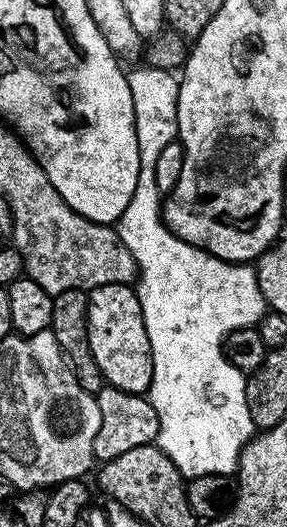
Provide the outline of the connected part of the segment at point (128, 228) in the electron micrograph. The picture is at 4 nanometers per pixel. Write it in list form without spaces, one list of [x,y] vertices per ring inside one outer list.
[[[147,66],[146,79],[142,79],[139,83],[132,86],[132,105],[134,106],[134,124],[136,125],[136,137],[140,145],[140,179],[136,185],[136,194],[132,197],[132,201],[128,201],[128,209],[124,209],[124,213],[119,217],[116,224],[116,230],[120,241],[128,249],[128,253],[134,258],[134,264],[138,266],[138,274],[136,276],[136,290],[138,292],[138,300],[140,301],[140,309],[144,317],[144,329],[148,329],[148,345],[152,353],[152,381],[150,382],[150,390],[148,398],[152,409],[158,418],[158,438],[156,445],[161,451],[174,462],[176,469],[187,480],[195,479],[201,475],[229,475],[233,476],[238,470],[238,458],[247,443],[250,442],[255,434],[256,428],[252,421],[252,413],[248,413],[248,401],[246,400],[246,380],[247,376],[240,373],[240,369],[236,369],[226,359],[224,344],[226,337],[236,329],[241,327],[253,327],[258,320],[266,314],[268,308],[266,299],[260,293],[260,285],[258,284],[258,276],[253,266],[244,263],[229,263],[223,259],[217,259],[216,256],[208,254],[207,251],[201,251],[198,247],[185,243],[180,237],[176,237],[166,228],[166,224],[162,218],[162,210],[160,208],[160,195],[158,186],[154,183],[154,170],[156,169],[156,157],[160,157],[160,149],[164,149],[164,145],[175,142],[178,139],[178,100],[176,98],[176,79],[171,72],[160,69],[159,67]]]

